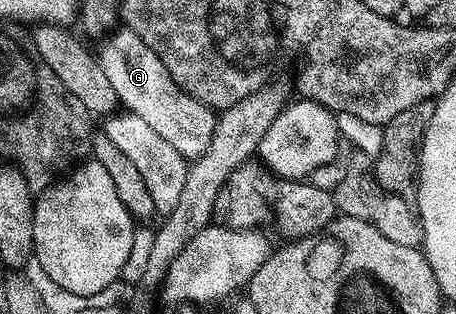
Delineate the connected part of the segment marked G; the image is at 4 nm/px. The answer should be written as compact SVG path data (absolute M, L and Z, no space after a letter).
M122 26L115 29L97 53L119 103L131 114L139 116L154 132L173 145L186 160L195 161L207 152L216 127L215 111L180 91L157 53L136 32Z

